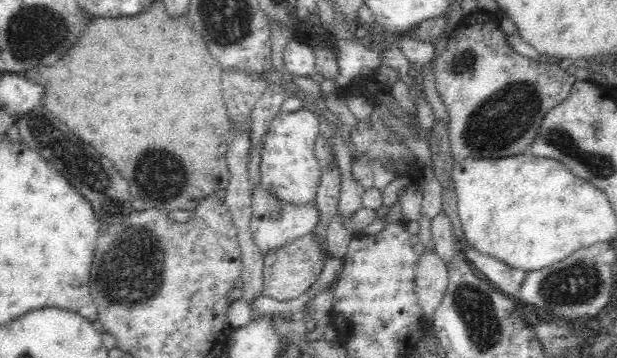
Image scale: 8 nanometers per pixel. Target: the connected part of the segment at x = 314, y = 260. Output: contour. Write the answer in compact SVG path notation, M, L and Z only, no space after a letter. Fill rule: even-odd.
M312 232L307 236L301 236L297 240L283 246L277 252L271 252L264 257L264 265L262 268L263 288L261 288L261 296L268 296L285 302L285 300L293 300L305 293L318 279L318 275L327 261L320 253L320 248L325 247L324 244L318 244L316 236Z

